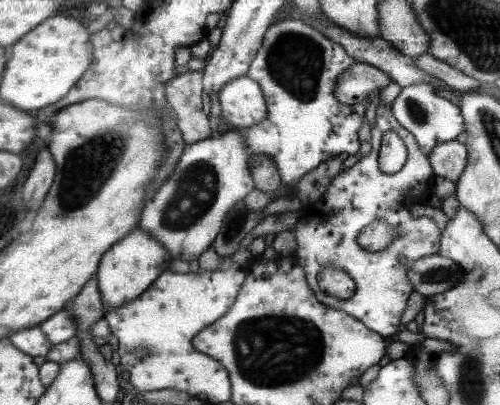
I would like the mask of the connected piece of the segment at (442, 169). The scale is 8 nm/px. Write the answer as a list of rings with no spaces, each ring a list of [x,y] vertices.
[[[456,139],[439,144],[429,154],[434,175],[444,177],[453,183],[459,182],[459,178],[466,171],[469,159],[467,145]]]

